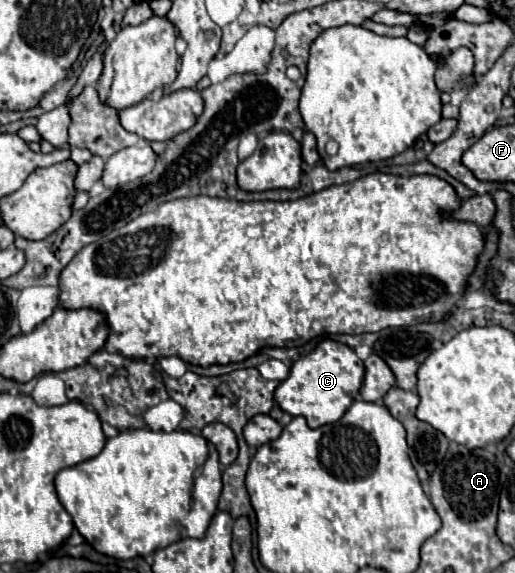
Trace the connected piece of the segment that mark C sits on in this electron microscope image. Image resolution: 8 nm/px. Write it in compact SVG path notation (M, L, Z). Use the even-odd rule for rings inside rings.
M322 339L314 351L292 363L288 379L274 391L274 401L282 407L282 411L302 415L308 425L316 429L338 421L338 417L342 417L342 413L352 405L362 385L362 373L364 363L358 359L354 349L332 339Z

